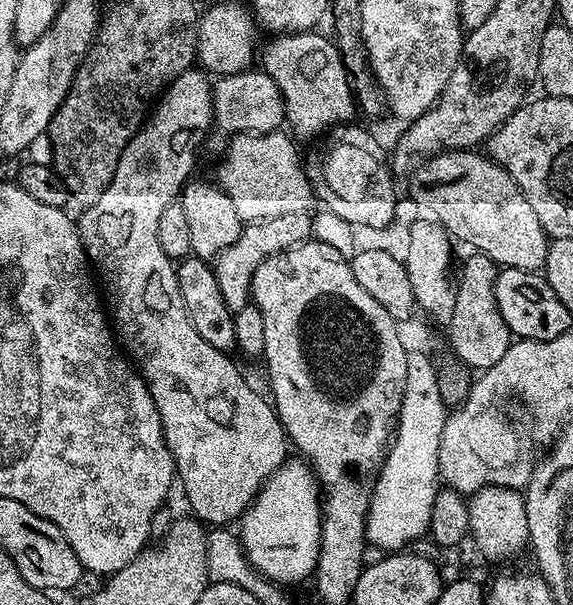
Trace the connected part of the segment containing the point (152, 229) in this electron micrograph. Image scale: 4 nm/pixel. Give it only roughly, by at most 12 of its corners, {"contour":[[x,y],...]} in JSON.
{"contour":[[166,86],[76,228],[189,512],[241,518],[287,460],[273,404],[200,339],[156,239],[213,125]]}

